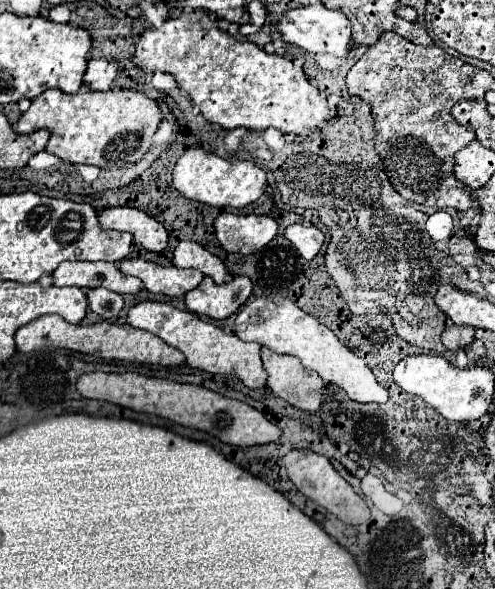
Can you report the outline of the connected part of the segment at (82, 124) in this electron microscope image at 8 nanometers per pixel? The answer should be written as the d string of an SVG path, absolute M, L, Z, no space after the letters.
M48 89L32 101L26 113L22 113L16 131L32 133L38 129L48 129L52 133L46 145L48 153L54 153L70 163L112 169L140 161L152 145L158 123L160 107L142 91L110 89L106 93L86 91L70 95L60 89Z

